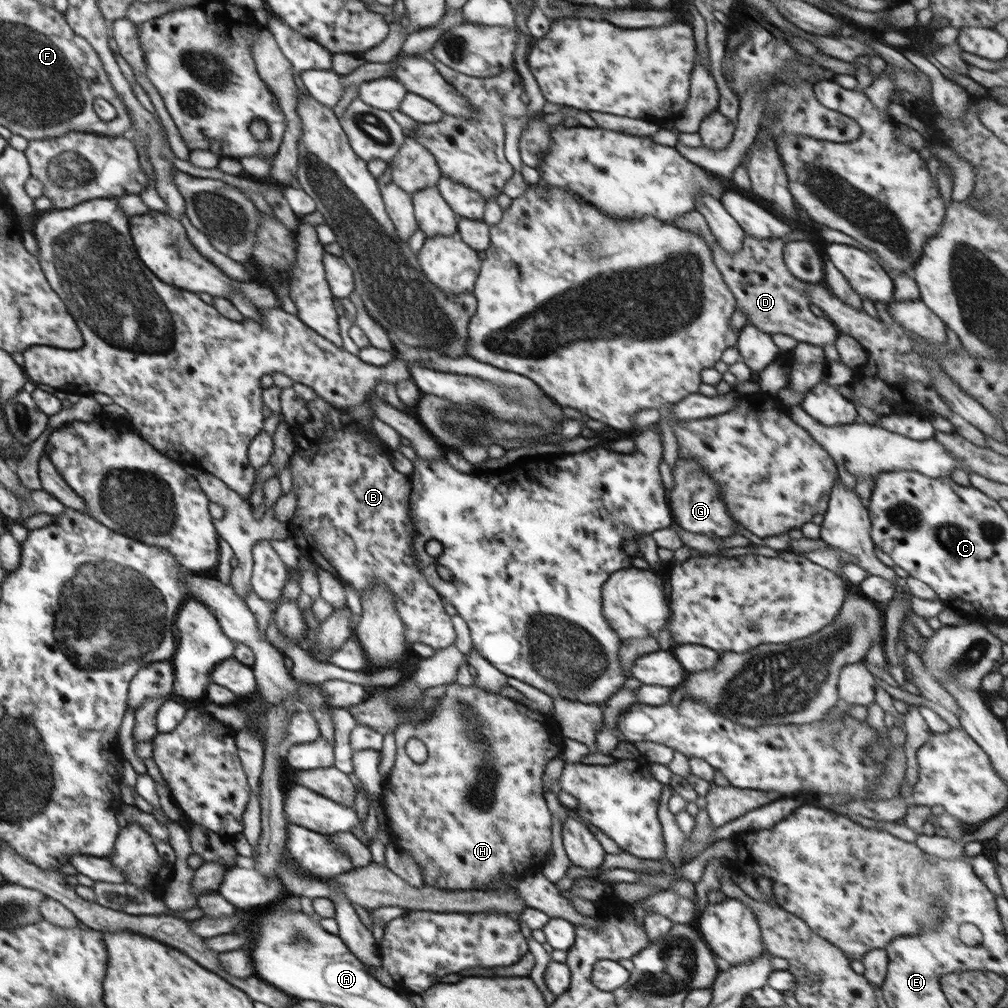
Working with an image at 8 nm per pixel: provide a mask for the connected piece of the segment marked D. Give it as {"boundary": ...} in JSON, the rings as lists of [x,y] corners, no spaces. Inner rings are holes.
{"boundary":[[[696,209],[677,216],[672,223],[707,240],[706,244],[711,248],[714,264],[733,293],[736,308],[746,315],[747,324],[754,325],[766,334],[792,336],[801,345],[823,348],[824,345],[835,344],[840,332],[833,323],[810,311],[811,300],[806,294],[806,284],[796,278],[784,262],[783,241],[745,235],[742,248],[738,252],[729,253],[718,244],[705,218]]]}

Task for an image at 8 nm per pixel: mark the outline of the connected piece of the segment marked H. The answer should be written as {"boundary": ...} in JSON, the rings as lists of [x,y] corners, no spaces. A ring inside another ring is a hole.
{"boundary":[[[453,682],[447,684],[446,695],[438,698],[436,706],[431,710],[431,715],[419,723],[400,723],[394,730],[396,743],[396,762],[394,768],[386,776],[385,787],[382,794],[383,807],[387,812],[390,822],[389,839],[404,852],[407,852],[419,866],[420,876],[418,884],[442,890],[471,891],[484,888],[486,882],[501,880],[503,877],[514,875],[521,877],[524,868],[534,864],[544,864],[552,856],[552,813],[547,807],[542,785],[542,776],[550,760],[554,760],[561,752],[564,737],[558,724],[546,714],[524,705],[522,702],[513,701],[499,693],[489,693],[478,685],[462,686]],[[410,738],[418,738],[424,743],[428,751],[428,758],[423,764],[413,762],[405,751],[404,746]]]}

